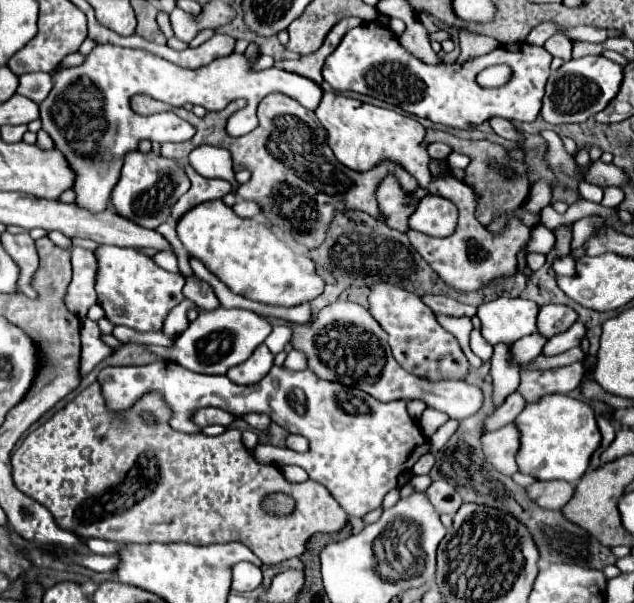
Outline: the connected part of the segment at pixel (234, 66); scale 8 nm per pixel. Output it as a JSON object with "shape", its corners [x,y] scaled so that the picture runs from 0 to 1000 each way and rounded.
{"shape":[[[155,73],[136,93],[136,103],[129,109],[107,109],[107,113],[104,109],[91,109],[82,119],[82,133],[85,133],[85,146],[76,156],[76,163],[63,172],[66,216],[73,216],[79,222],[79,229],[88,239],[88,245],[95,252],[101,252],[104,265],[117,279],[117,285],[123,285],[123,299],[117,302],[120,335],[123,335],[123,342],[132,342],[142,352],[167,348],[167,342],[174,335],[174,318],[177,318],[180,305],[189,295],[196,259],[199,259],[199,252],[215,249],[215,242],[218,242],[218,235],[224,229],[246,232],[246,235],[281,237],[300,232],[309,221],[309,214],[301,206],[278,192],[274,186],[256,186],[256,189],[240,189],[240,192],[215,189],[205,179],[205,163],[215,159],[215,156],[230,156],[230,159],[240,159],[246,166],[274,172],[274,176],[290,176],[295,171],[312,174],[312,169],[317,169],[317,176],[326,176],[328,186],[347,186],[366,166],[388,163],[391,166],[391,176],[388,176],[388,222],[407,209],[407,202],[404,202],[404,176],[426,153],[451,153],[454,149],[454,159],[461,159],[479,179],[489,179],[489,182],[498,182],[498,176],[505,172],[505,163],[508,163],[508,146],[498,136],[492,136],[486,129],[476,129],[470,123],[457,123],[457,119],[448,119],[448,116],[438,116],[432,109],[426,116],[416,116],[416,119],[397,119],[391,113],[388,93],[385,90],[372,90],[372,86],[363,90],[363,93],[353,93],[353,96],[341,96],[338,103],[331,103],[328,109],[319,109],[315,116],[293,116],[293,113],[284,113],[284,109],[278,109],[278,106],[271,106],[271,103],[265,103],[265,100],[233,86],[233,83]]]}

